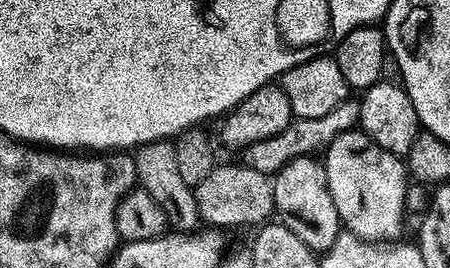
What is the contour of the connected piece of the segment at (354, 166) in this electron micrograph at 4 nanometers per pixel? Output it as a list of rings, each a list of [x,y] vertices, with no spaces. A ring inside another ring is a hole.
[[[360,129],[345,131],[324,152],[328,189],[336,201],[341,226],[349,234],[379,245],[394,241],[402,231],[408,172],[399,156],[380,149]]]

